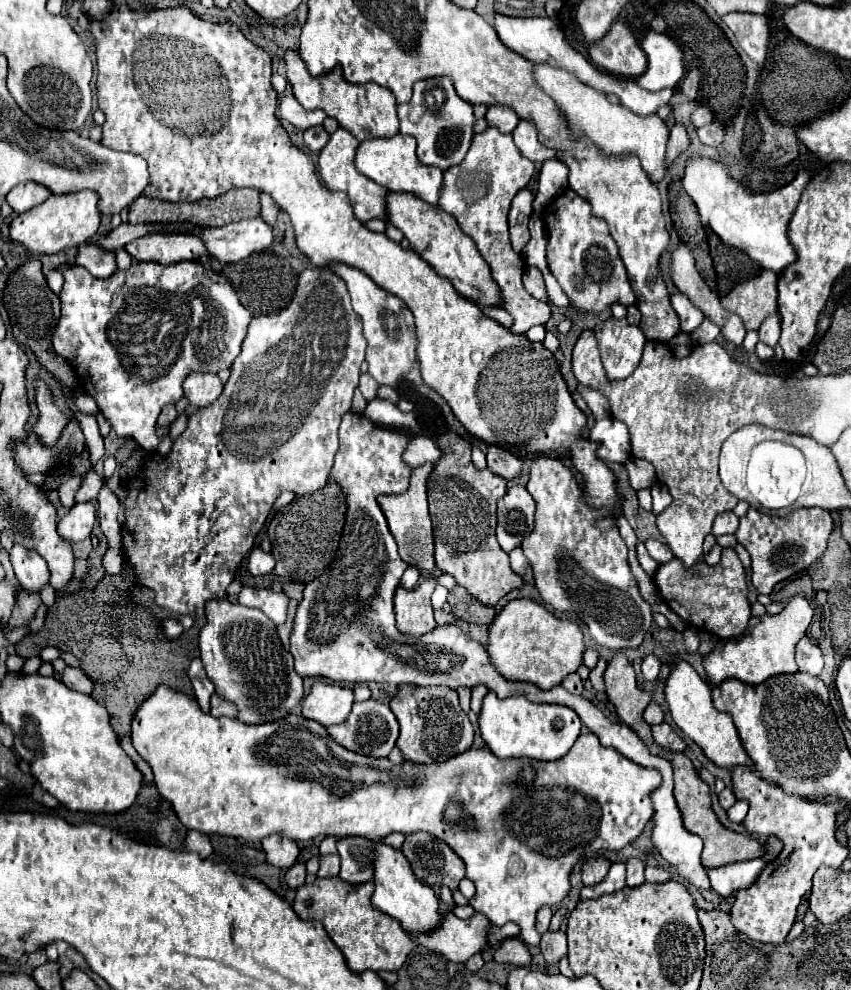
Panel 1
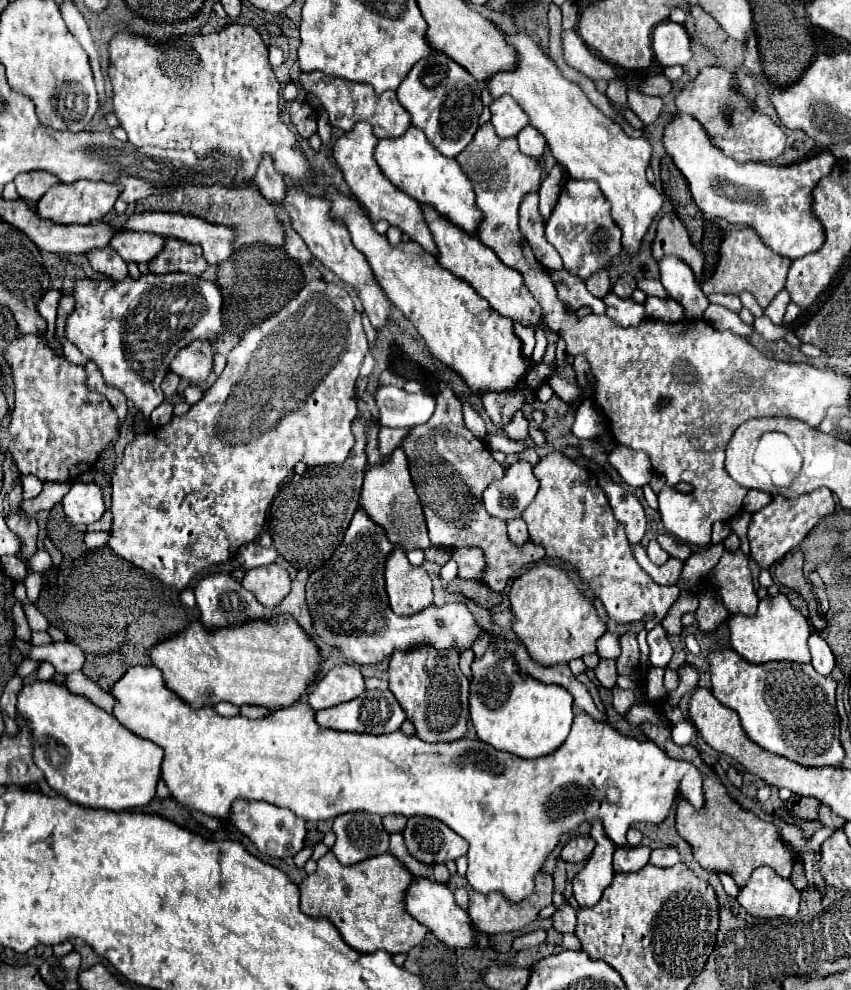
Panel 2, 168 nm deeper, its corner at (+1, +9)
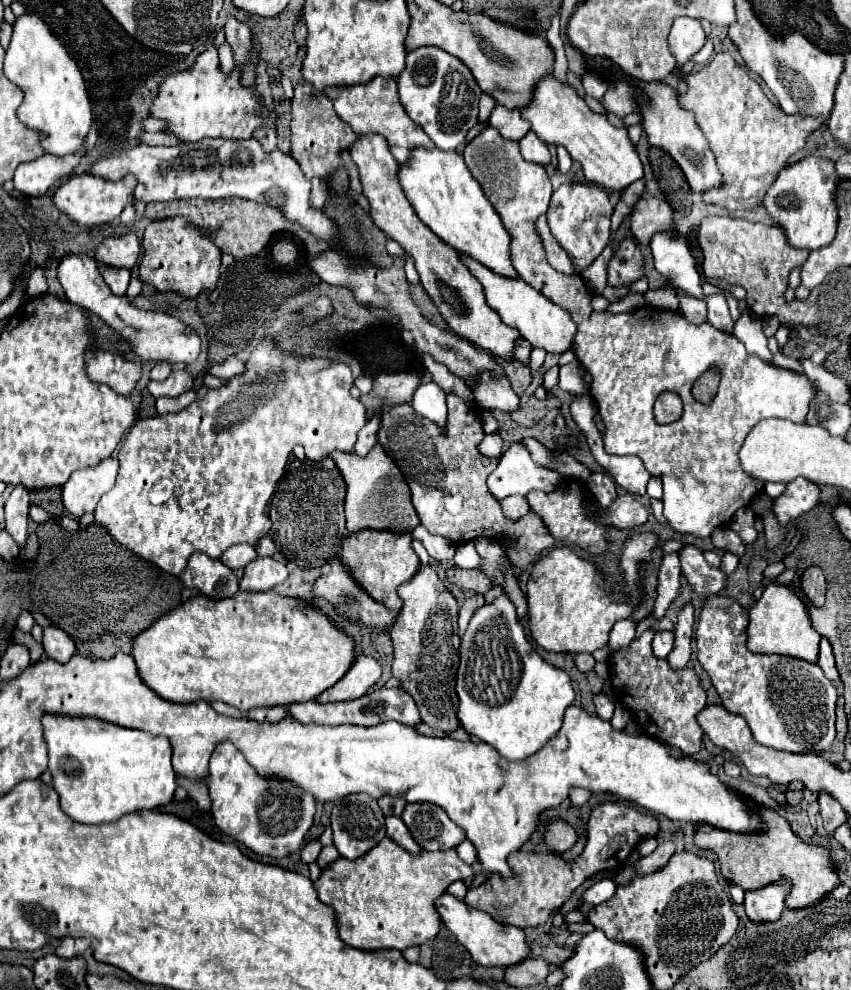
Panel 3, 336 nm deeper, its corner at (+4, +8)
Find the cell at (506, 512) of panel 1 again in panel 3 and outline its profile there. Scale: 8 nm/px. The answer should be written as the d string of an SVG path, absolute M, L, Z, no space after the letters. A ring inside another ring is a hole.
M515 442L501 454L497 468L487 478L487 486L497 500L503 500L515 494L527 496L535 488L553 492L565 480L567 476L533 462L529 450Z

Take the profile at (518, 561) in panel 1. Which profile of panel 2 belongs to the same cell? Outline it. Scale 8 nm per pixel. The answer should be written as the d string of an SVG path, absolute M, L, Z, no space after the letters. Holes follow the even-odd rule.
M522 517L514 519L508 523L508 537L516 547L522 547L528 541L528 531L526 531L526 523L522 521Z

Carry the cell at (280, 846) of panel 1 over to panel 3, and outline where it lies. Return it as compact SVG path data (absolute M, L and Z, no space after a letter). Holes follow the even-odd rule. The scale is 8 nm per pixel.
M229 740L219 742L211 756L207 786L215 824L221 832L245 844L255 854L273 858L289 856L299 850L307 830L313 826L313 796L305 794L305 790L297 790L293 782L281 782L279 778L257 774L257 770Z

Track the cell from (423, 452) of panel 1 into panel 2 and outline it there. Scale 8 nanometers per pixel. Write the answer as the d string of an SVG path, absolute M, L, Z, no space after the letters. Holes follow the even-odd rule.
M382 427L380 431L380 453L382 455L392 455L402 443L404 443L404 437L408 435L410 429L390 429L390 427Z

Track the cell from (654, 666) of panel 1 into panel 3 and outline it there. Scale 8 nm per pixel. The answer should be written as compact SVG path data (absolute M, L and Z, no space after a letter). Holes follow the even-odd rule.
M663 630L655 632L653 636L653 652L657 658L667 658L667 654L673 650L673 632Z

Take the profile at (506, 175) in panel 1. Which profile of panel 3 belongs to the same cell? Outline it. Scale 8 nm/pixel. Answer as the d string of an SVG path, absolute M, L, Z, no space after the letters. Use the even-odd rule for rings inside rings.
M491 126L483 128L483 132L465 146L463 158L513 238L511 258L519 276L543 296L569 310L577 322L579 330L573 350L593 376L591 396L595 390L593 398L605 424L605 452L637 456L651 476L661 478L663 514L677 532L695 534L699 538L711 536L717 526L727 524L733 514L745 508L757 490L763 488L757 478L749 478L745 470L741 470L737 458L749 430L765 418L805 422L809 404L817 392L815 384L803 374L747 354L741 340L713 328L709 322L695 326L679 312L653 310L647 306L623 314L593 310L593 292L583 278L553 270L547 262L541 238L537 238L535 222L547 212L553 192L545 168L527 162L519 152L519 142L505 140ZM711 366L721 370L721 384L715 400L705 406L693 398L691 386ZM661 392L681 394L681 420L673 424L655 422L653 404Z

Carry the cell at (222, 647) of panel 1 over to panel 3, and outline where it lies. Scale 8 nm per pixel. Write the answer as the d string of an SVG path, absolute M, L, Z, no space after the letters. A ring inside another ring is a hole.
M195 552L193 558L189 558L179 578L185 586L195 586L209 598L227 598L237 594L239 590L239 580L231 572L231 568L221 564L221 560L209 558L201 552Z

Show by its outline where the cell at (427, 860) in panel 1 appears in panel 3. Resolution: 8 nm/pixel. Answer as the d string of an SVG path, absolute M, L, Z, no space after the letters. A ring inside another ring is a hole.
M413 802L405 806L401 818L423 850L447 850L465 840L465 832L457 828L439 806Z

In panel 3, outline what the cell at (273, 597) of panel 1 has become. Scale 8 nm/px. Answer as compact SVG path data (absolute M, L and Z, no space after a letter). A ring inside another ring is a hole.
M257 558L245 568L245 576L239 582L241 590L269 590L275 584L281 584L287 578L285 562L279 562L275 558Z

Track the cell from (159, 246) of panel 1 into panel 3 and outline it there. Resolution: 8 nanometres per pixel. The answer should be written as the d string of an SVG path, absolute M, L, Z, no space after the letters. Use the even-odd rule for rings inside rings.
M129 232L117 238L105 238L95 250L95 260L101 266L109 268L133 268L137 264L139 254L139 238L133 232Z

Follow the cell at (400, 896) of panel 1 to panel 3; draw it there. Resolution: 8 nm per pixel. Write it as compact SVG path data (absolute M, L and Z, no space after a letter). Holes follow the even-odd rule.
M443 894L437 900L437 910L443 918L443 924L457 936L457 940L469 950L473 960L481 966L499 966L499 968L509 968L515 966L521 960L527 960L531 954L531 946L525 940L525 930L515 928L515 926L505 926L495 922L487 912L473 910L465 902L457 900L451 894Z

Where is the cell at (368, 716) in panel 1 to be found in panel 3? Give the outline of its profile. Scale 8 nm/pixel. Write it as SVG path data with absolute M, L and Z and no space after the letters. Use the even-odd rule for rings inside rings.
M377 688L363 698L351 700L351 702L331 702L331 704L319 704L315 700L309 702L295 702L289 706L289 716L307 724L323 724L323 726L337 726L337 724L359 724L359 726L377 726L387 720L401 722L405 726L417 726L421 722L419 710L415 700L401 688Z

